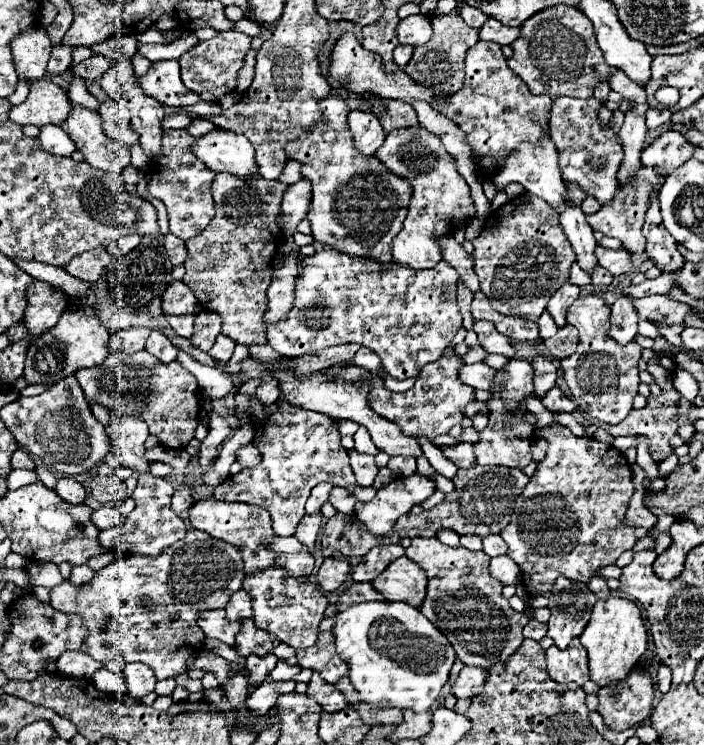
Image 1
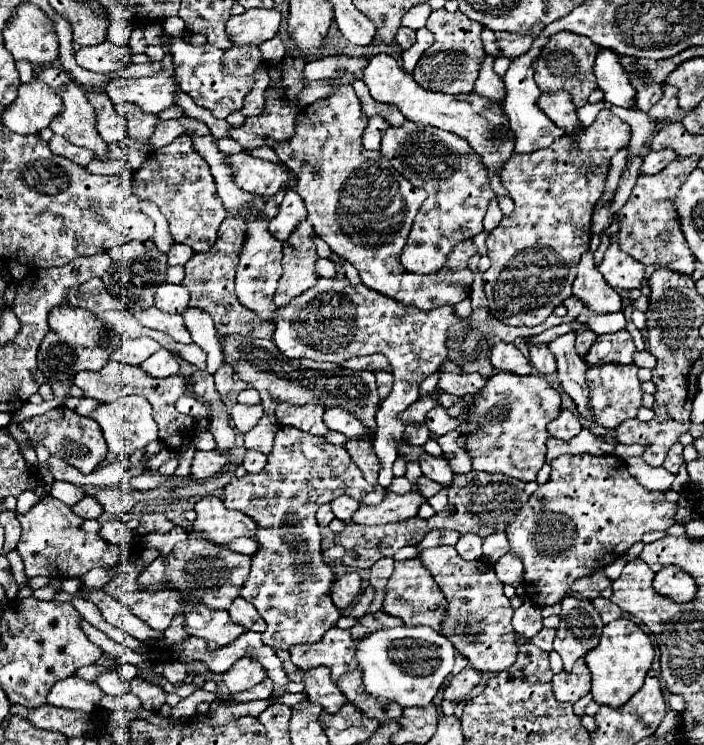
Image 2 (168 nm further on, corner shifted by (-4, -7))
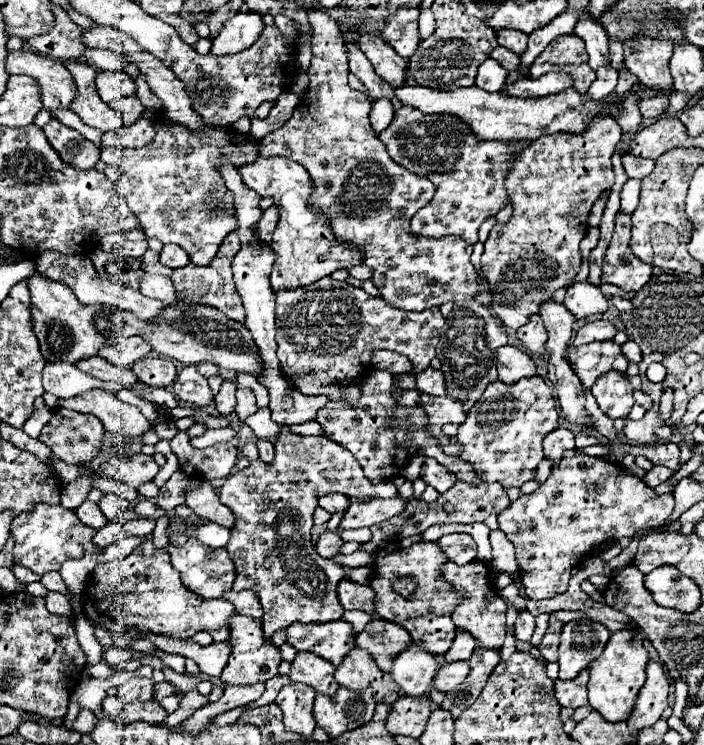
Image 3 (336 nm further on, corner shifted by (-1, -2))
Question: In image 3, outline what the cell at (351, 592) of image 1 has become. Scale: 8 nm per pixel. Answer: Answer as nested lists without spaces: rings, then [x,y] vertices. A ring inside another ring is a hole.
[[[372,619],[356,637],[356,645],[366,649],[382,671],[390,671],[396,655],[400,655],[410,643],[412,639],[402,627],[384,619]]]

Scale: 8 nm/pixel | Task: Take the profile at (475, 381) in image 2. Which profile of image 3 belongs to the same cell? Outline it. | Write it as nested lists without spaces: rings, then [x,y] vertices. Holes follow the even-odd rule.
[[[428,367],[426,371],[420,371],[416,375],[416,389],[430,395],[446,395],[446,383],[442,371],[436,371]]]

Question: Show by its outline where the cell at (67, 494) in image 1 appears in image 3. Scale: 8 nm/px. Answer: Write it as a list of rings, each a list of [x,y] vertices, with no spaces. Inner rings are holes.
[[[84,501],[84,503],[78,507],[76,515],[78,515],[78,519],[80,519],[84,525],[88,525],[88,527],[92,527],[92,529],[96,529],[96,531],[98,531],[100,527],[104,527],[104,523],[106,523],[100,507],[98,507],[96,503],[92,503],[92,501]]]

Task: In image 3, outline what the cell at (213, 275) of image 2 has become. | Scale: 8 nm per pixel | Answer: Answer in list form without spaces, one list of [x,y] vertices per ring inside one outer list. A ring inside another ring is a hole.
[[[232,233],[220,245],[220,251],[216,253],[216,259],[212,259],[212,263],[208,263],[206,267],[196,267],[196,265],[188,263],[188,267],[174,269],[172,271],[172,283],[174,283],[178,299],[188,299],[188,301],[212,305],[212,307],[220,309],[224,315],[228,315],[228,319],[244,323],[242,299],[236,291],[236,285],[234,285],[234,279],[232,279],[232,269],[230,269],[230,263],[232,263],[232,259],[238,251],[240,251],[240,239],[238,239],[236,233]]]

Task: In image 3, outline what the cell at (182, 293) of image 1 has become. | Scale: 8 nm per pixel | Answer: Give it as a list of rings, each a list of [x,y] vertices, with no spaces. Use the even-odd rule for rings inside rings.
[[[144,273],[140,277],[140,291],[146,297],[154,297],[160,299],[162,303],[174,303],[176,301],[176,291],[174,285],[168,277],[164,275],[152,275],[152,273]]]

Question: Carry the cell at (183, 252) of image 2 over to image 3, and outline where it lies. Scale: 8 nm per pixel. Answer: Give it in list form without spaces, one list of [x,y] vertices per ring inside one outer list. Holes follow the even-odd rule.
[[[164,245],[164,249],[160,251],[160,263],[166,265],[166,267],[186,267],[190,263],[186,251],[182,247],[176,247],[176,245]]]

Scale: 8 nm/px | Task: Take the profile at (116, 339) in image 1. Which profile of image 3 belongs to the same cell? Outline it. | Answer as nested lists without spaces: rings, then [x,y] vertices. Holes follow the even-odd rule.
[[[128,337],[124,341],[120,341],[118,345],[108,345],[102,347],[98,351],[98,355],[114,365],[120,367],[130,367],[134,365],[138,359],[144,359],[148,355],[152,355],[152,347],[148,347],[148,343],[142,337]]]

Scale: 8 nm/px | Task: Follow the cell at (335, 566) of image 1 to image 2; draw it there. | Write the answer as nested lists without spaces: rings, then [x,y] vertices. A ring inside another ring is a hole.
[[[347,572],[339,576],[331,586],[331,598],[337,608],[349,608],[361,592],[361,576],[357,572]]]

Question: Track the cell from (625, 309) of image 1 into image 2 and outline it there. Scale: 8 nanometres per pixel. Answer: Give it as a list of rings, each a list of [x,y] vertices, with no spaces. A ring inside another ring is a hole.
[[[623,328],[613,334],[601,334],[597,342],[591,346],[591,350],[585,354],[585,362],[591,364],[605,364],[605,362],[617,362],[617,364],[631,364],[635,354],[635,344],[631,334]]]

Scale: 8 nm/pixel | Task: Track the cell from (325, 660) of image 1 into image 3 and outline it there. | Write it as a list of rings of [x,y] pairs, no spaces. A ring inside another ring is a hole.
[[[328,621],[328,623],[292,623],[288,627],[288,643],[296,651],[310,651],[318,657],[338,665],[342,657],[354,649],[352,625],[348,621]]]

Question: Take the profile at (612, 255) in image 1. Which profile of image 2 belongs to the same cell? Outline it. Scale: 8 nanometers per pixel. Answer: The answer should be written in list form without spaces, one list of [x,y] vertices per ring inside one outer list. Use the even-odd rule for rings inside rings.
[[[611,242],[609,250],[605,252],[603,262],[599,264],[599,272],[615,290],[633,290],[645,284],[645,266],[625,254],[615,242]]]

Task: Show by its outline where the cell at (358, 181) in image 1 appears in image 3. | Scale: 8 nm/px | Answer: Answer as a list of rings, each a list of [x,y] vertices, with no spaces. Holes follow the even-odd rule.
[[[322,9],[308,13],[308,23],[312,27],[312,61],[308,69],[310,87],[308,95],[300,99],[294,109],[292,119],[280,129],[268,133],[262,139],[262,157],[288,157],[310,173],[314,181],[314,193],[310,203],[316,211],[322,211],[330,223],[332,231],[340,241],[354,243],[364,253],[364,263],[374,269],[372,281],[382,293],[382,299],[396,309],[404,311],[424,311],[428,307],[440,307],[448,301],[466,301],[482,293],[480,275],[470,263],[472,245],[456,237],[442,237],[442,241],[418,237],[410,229],[410,219],[414,213],[434,197],[434,185],[426,177],[414,175],[402,165],[394,163],[386,147],[374,133],[368,121],[372,101],[368,95],[354,91],[348,85],[348,59],[344,59],[344,45],[340,43],[340,29],[336,21]]]

